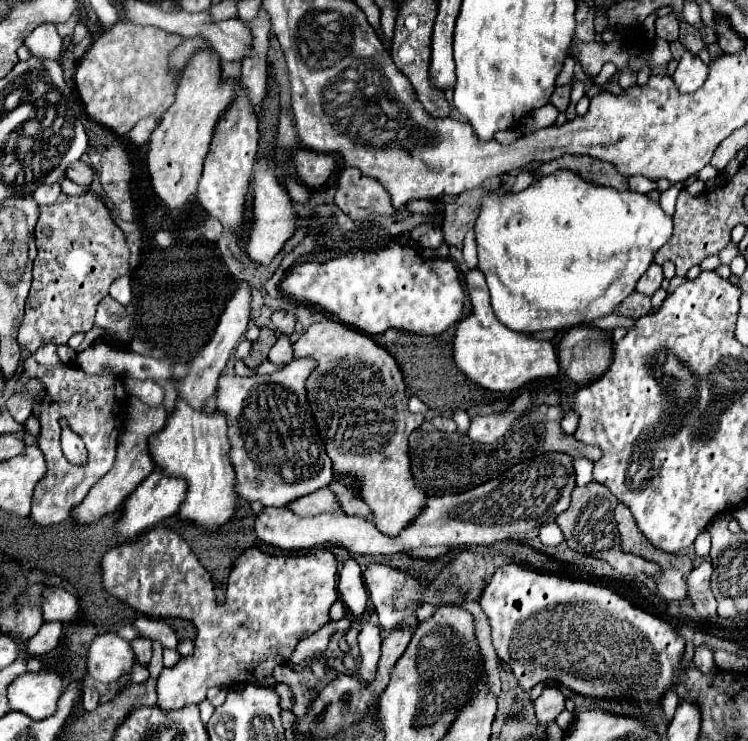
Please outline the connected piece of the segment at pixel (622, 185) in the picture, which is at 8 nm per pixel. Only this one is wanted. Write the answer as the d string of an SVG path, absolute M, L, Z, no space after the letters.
M567 154L553 162L545 162L541 168L535 170L535 174L545 176L545 174L553 174L559 168L569 168L573 172L579 172L585 180L591 180L595 184L605 184L605 186L611 186L617 190L629 188L627 178L617 172L615 164L591 158L591 156L581 156L581 154Z

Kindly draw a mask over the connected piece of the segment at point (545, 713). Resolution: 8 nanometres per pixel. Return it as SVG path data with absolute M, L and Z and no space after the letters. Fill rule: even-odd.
M547 686L543 694L535 700L537 722L553 722L565 708L565 696L557 686Z

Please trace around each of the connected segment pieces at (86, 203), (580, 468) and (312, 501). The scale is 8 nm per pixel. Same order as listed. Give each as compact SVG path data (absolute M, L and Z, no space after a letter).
M87 190L81 196L61 194L51 206L41 206L35 226L37 258L33 262L33 284L25 304L25 318L19 326L19 346L27 352L35 352L45 344L67 344L75 332L89 332L93 328L93 316L97 304L109 294L109 284L121 276L131 274L129 248L123 230L115 224L111 210L105 206L95 190Z
M577 458L573 460L573 468L575 468L575 474L577 474L577 486L585 486L589 484L593 478L591 478L591 470L593 470L593 462L589 458Z
M321 488L317 492L311 492L291 502L289 510L293 510L297 516L317 516L321 512L343 512L339 498L329 488Z

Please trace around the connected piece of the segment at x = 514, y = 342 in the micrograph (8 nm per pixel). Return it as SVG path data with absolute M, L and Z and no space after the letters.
M479 268L469 270L469 274L465 276L465 282L467 282L467 292L469 292L473 310L467 318L463 318L457 324L457 330L455 330L453 360L455 360L457 368L461 372L465 372L465 376L469 380L481 384L483 388L503 392L503 394L521 390L523 386L527 386L529 382L539 380L539 378L549 380L549 378L557 376L559 364L557 364L557 356L555 356L551 342L525 338L523 334L505 328L497 320L497 316L493 314L491 304L489 304L489 290L487 290L483 272Z

